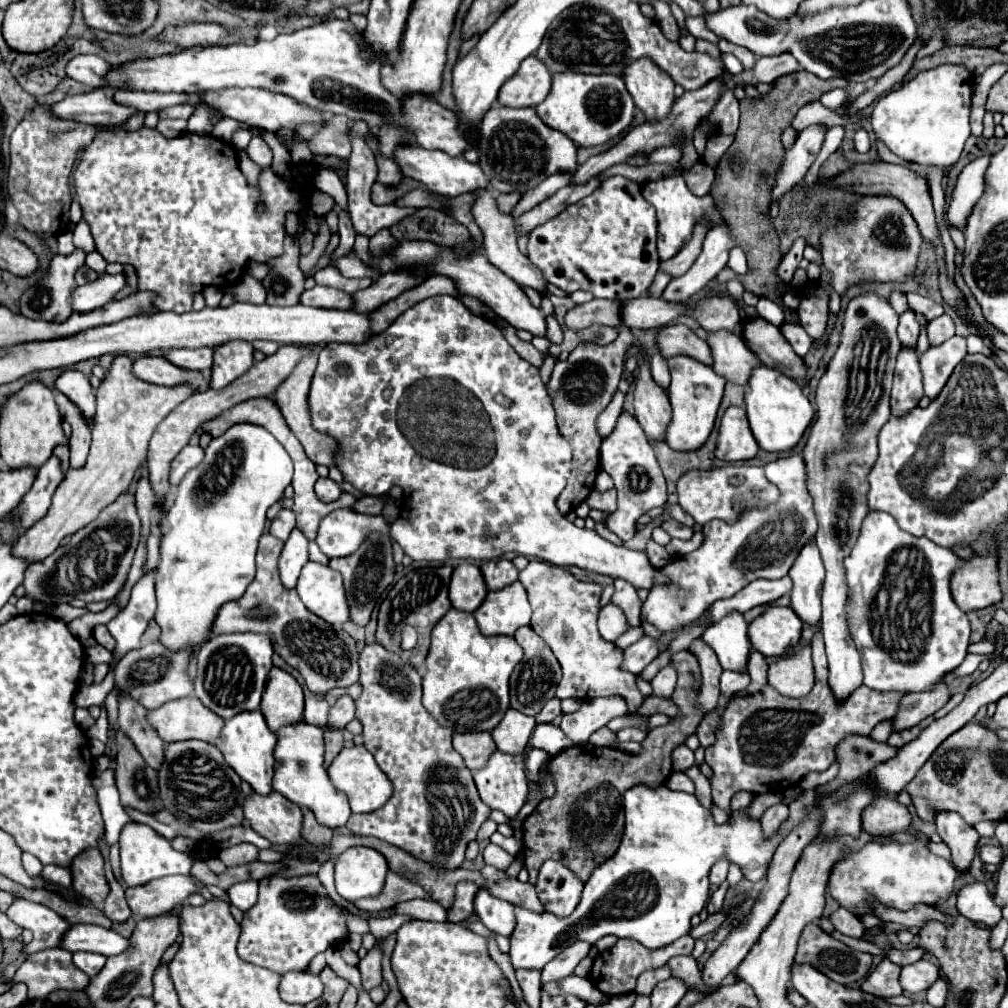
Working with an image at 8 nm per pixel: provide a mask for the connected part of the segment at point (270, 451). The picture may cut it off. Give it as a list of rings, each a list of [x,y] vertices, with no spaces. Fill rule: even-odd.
[[[241,423],[227,429],[221,437],[211,439],[203,461],[181,479],[165,517],[161,559],[155,575],[157,611],[153,619],[161,627],[159,643],[169,651],[199,651],[213,635],[211,629],[221,605],[243,597],[255,577],[255,553],[257,541],[265,529],[265,513],[283,497],[283,489],[291,483],[291,475],[293,463],[283,445],[279,445],[269,431]]]

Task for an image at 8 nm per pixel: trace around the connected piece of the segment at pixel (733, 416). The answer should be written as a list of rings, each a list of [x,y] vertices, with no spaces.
[[[729,407],[719,425],[715,457],[721,461],[747,461],[759,451],[743,407]]]

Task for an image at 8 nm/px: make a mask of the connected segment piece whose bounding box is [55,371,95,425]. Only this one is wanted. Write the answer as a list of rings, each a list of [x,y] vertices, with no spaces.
[[[77,371],[63,373],[57,379],[55,389],[59,389],[63,395],[67,395],[67,399],[71,399],[71,403],[81,411],[83,419],[89,425],[93,423],[93,417],[95,417],[95,393],[93,393],[93,387],[89,385],[89,379],[83,373],[77,373]]]

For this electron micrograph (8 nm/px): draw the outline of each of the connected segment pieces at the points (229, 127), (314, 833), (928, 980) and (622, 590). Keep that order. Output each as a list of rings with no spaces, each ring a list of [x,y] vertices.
[[[223,117],[223,121],[219,121],[219,123],[213,127],[213,133],[211,133],[211,135],[213,135],[213,137],[219,137],[219,139],[223,139],[223,141],[229,141],[231,135],[235,133],[235,129],[239,129],[239,127],[247,127],[247,125],[243,125],[241,121]]]
[[[303,809],[303,829],[301,829],[301,837],[311,841],[311,843],[327,843],[327,839],[331,839],[331,829],[327,829],[325,825],[319,825],[313,811]]]
[[[921,959],[911,965],[905,965],[899,981],[901,981],[903,991],[919,993],[919,991],[925,991],[927,987],[931,987],[931,983],[935,983],[937,977],[939,977],[939,969],[931,961]]]
[[[615,579],[613,583],[615,593],[611,601],[625,611],[629,627],[639,627],[641,625],[641,601],[637,597],[635,587],[631,587],[631,583],[621,583],[621,581],[623,579]]]

